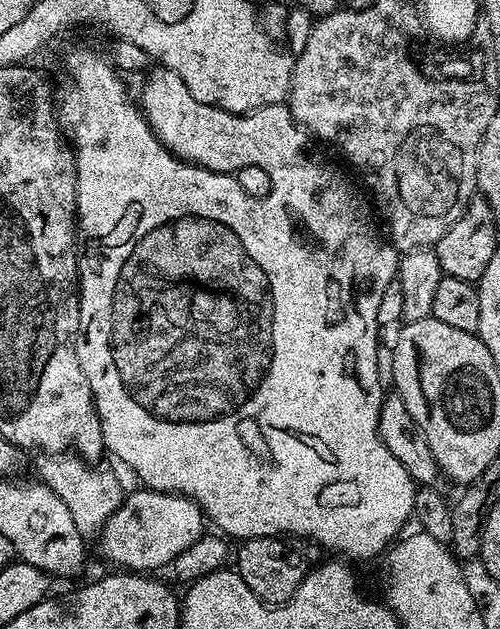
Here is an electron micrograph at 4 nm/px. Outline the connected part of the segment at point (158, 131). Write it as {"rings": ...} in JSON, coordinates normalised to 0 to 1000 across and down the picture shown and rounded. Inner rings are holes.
{"rings":[[[146,76],[132,86],[130,114],[138,119],[138,135],[124,146],[120,141],[118,164],[112,167],[110,176],[120,202],[134,211],[136,221],[150,237],[154,350],[158,351],[160,374],[162,369],[170,374],[164,382],[160,377],[160,394],[154,410],[158,469],[162,472],[162,518],[158,539],[154,541],[154,568],[158,569],[158,582],[182,614],[186,644],[194,647],[198,671],[206,684],[206,703],[216,723],[222,722],[230,730],[244,731],[284,763],[280,768],[288,774],[304,776],[308,782],[346,782],[354,789],[376,789],[380,795],[386,795],[400,804],[404,814],[410,816],[412,828],[424,838],[428,833],[436,839],[428,839],[436,847],[448,849],[452,854],[468,852],[474,862],[488,862],[520,852],[582,852],[588,855],[620,852],[630,863],[644,865],[650,871],[660,871],[666,876],[660,879],[672,881],[682,887],[696,887],[706,893],[738,890],[744,884],[758,882],[762,876],[764,882],[804,851],[806,841],[802,838],[816,830],[818,824],[822,827],[822,822],[828,819],[826,806],[830,804],[830,789],[836,779],[836,771],[828,769],[822,754],[814,754],[814,747],[806,747],[806,734],[798,734],[798,728],[790,728],[790,722],[782,722],[782,715],[774,715],[774,709],[762,701],[762,692],[758,690],[758,652],[762,650],[766,622],[762,623],[762,598],[754,593],[754,528],[758,529],[754,494],[758,493],[758,474],[766,474],[766,461],[794,444],[794,423],[798,418],[794,396],[766,380],[764,370],[760,375],[746,364],[746,356],[738,351],[742,324],[726,310],[724,300],[712,291],[706,294],[670,262],[656,261],[646,250],[632,248],[618,237],[620,218],[610,205],[600,202],[594,192],[578,183],[576,170],[570,165],[526,169],[508,178],[456,178],[444,172],[422,169],[414,162],[398,162],[398,156],[390,156],[390,149],[382,149],[382,143],[374,143],[374,130],[366,130],[366,124],[358,124],[358,118],[350,118],[350,111],[306,105],[286,121],[290,129],[282,134],[282,180],[266,167],[266,159],[258,154],[258,146],[250,141],[248,130],[242,129],[248,126],[244,126],[224,100],[208,87],[204,89],[186,76]],[[486,264],[518,264],[524,270],[534,270],[546,300],[526,315],[510,315],[502,308],[494,308],[494,302],[486,302],[486,296],[478,296],[472,278],[466,278],[476,267]]]}

